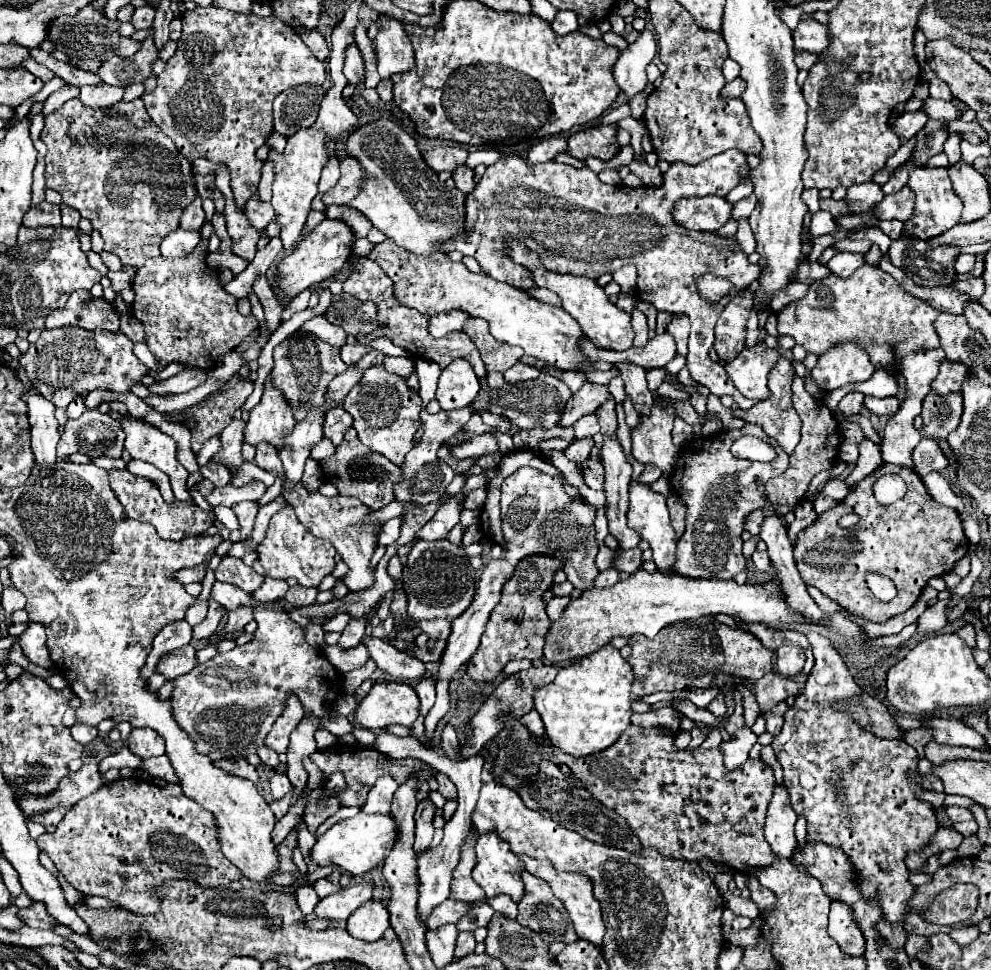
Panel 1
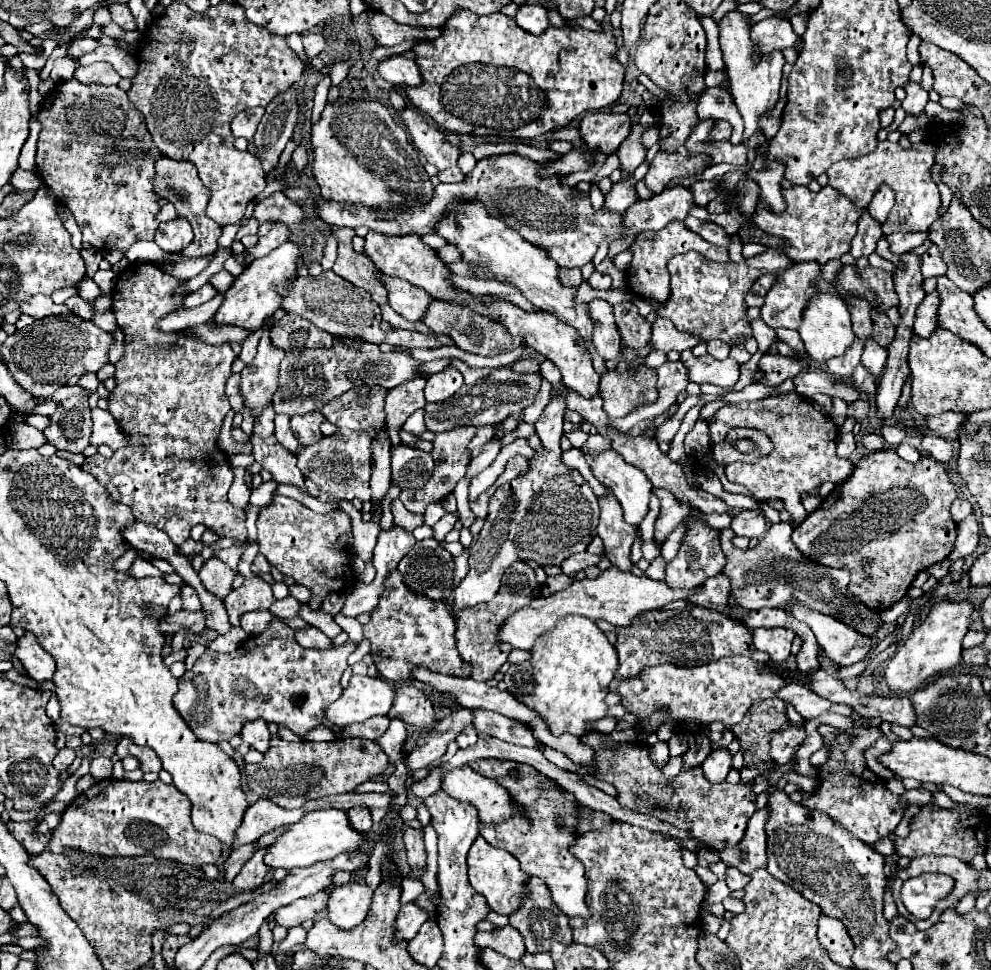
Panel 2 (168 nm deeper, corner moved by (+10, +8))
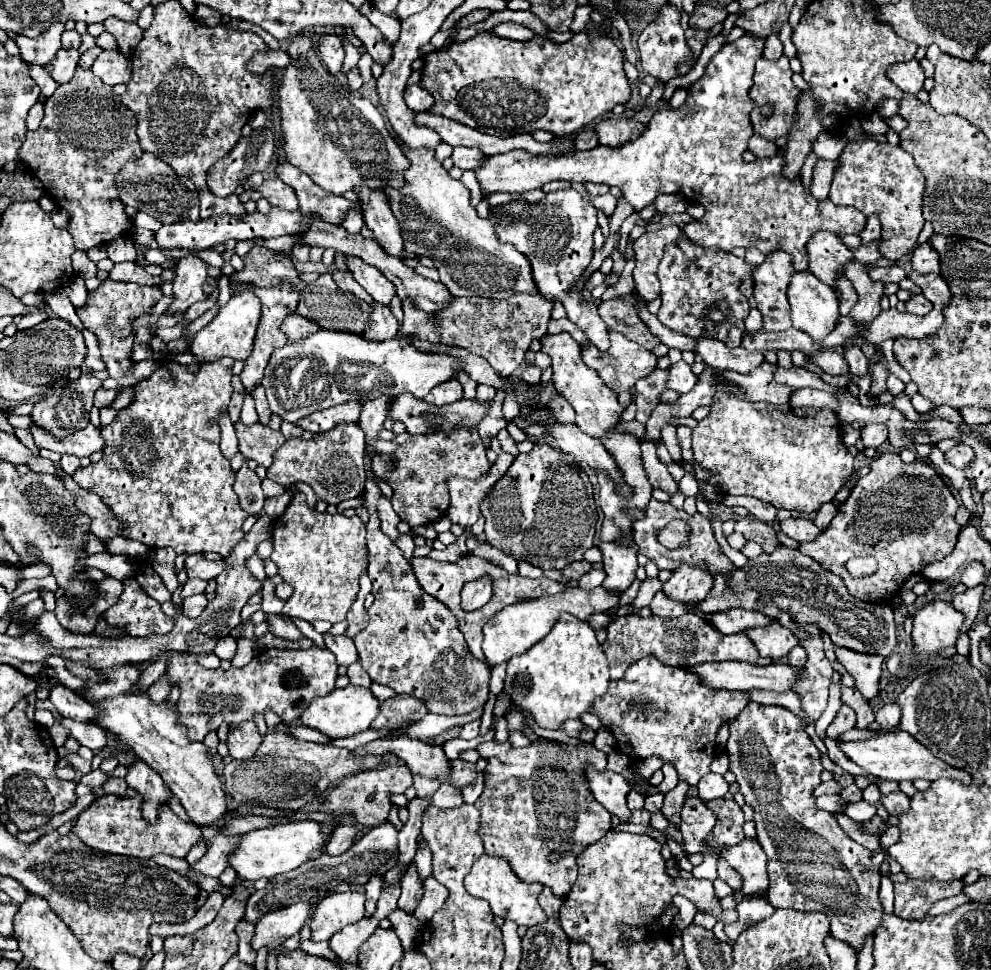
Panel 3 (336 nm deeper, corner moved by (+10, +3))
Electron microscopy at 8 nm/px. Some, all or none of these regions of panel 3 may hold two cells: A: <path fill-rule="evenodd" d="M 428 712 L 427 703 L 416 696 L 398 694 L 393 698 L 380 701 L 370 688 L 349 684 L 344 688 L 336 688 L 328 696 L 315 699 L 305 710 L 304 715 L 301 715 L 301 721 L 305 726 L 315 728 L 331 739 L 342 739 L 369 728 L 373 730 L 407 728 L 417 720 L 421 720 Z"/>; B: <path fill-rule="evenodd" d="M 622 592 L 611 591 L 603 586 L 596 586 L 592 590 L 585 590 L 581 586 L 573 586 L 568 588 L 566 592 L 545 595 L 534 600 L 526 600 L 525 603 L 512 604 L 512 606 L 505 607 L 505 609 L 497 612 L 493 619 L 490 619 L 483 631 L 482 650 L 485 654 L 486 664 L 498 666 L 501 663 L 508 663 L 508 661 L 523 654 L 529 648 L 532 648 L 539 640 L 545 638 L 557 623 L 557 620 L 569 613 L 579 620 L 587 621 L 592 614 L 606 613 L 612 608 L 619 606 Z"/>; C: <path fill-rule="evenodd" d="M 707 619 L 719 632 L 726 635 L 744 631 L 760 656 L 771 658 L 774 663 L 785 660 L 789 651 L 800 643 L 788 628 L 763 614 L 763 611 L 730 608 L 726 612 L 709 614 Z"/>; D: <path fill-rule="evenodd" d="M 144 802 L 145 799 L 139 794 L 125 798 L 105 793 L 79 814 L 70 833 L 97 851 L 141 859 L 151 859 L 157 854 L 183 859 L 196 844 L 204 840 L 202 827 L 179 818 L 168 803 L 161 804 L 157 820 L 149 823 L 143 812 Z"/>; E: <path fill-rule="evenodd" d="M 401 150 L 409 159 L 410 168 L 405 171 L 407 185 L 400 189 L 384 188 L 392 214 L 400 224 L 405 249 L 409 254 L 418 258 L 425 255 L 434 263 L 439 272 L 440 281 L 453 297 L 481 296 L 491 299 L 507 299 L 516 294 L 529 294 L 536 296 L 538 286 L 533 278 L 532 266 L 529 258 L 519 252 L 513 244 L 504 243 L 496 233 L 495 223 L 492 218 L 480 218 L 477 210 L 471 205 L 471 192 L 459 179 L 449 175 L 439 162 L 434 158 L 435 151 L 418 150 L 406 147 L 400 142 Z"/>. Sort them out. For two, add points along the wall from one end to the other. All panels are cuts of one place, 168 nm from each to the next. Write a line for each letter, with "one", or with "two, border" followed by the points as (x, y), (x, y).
A: two, border (380, 701), (380, 711), (369, 724), (370, 727)
B: one
C: two, border (775, 621), (762, 626), (748, 627), (743, 630)
D: one
E: one

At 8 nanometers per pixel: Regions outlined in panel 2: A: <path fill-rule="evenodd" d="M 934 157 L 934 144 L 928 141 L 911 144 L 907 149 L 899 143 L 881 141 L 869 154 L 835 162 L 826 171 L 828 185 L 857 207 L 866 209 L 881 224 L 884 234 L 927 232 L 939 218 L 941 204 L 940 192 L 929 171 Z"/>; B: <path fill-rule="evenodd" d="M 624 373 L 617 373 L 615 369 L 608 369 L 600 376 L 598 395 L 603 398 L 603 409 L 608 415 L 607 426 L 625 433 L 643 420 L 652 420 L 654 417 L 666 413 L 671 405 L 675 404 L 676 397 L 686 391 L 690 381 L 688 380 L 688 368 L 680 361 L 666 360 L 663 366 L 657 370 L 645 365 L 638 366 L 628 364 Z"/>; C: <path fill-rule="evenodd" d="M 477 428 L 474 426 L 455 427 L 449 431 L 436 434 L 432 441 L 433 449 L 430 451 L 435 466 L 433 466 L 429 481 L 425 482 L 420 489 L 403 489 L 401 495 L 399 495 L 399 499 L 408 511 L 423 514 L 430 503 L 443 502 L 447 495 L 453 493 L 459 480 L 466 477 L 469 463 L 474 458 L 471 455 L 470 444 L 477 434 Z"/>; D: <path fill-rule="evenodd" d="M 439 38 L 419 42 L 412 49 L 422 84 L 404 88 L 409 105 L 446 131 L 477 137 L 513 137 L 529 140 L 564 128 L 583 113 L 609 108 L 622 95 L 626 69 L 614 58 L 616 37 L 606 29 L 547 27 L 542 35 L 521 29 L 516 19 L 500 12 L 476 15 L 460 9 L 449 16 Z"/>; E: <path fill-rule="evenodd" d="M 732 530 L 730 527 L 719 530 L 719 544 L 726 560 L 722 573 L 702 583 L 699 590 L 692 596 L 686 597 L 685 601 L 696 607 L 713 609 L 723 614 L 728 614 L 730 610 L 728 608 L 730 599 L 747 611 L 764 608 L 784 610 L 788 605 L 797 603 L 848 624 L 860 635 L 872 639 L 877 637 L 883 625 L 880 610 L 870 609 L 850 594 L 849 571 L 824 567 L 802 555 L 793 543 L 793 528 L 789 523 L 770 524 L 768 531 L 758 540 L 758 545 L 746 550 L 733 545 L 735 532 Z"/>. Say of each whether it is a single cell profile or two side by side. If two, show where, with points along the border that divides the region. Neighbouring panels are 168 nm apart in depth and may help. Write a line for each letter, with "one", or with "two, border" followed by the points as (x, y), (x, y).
A: two, border (865, 208), (878, 188), (882, 184), (886, 184), (894, 192), (894, 200), (882, 224)
B: two, border (656, 370), (655, 385), (657, 395), (655, 400), (638, 405), (623, 417), (608, 418)
C: one
D: one
E: two, border (722, 572), (729, 582), (730, 598)

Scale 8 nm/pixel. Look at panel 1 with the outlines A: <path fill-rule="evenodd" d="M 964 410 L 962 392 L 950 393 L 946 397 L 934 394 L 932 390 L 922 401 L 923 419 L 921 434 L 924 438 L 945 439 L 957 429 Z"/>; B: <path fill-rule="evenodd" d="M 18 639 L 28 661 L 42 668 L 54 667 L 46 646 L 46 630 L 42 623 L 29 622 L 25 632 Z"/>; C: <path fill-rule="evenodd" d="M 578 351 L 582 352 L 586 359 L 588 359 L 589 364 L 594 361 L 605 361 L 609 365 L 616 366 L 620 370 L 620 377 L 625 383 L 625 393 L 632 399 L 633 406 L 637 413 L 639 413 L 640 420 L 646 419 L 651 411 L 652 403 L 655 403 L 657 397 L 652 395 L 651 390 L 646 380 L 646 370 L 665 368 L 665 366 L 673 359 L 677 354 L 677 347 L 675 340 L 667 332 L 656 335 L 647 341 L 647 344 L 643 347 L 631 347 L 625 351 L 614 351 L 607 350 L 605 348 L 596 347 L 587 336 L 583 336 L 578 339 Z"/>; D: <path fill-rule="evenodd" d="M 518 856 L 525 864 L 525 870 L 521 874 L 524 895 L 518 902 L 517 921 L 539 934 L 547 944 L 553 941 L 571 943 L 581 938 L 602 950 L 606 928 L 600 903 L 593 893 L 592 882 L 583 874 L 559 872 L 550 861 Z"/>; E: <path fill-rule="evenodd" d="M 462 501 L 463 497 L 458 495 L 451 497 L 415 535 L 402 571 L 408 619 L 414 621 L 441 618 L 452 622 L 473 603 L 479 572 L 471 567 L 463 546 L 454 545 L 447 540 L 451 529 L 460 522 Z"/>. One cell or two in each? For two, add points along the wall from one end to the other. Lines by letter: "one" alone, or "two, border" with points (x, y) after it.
A: one
B: one
C: two, border (616, 366), (620, 362), (630, 361), (646, 369)
D: two, border (525, 870), (542, 878), (550, 886), (552, 892), (562, 902), (574, 931), (580, 937)
E: two, border (446, 539), (441, 538), (432, 541), (415, 540)

